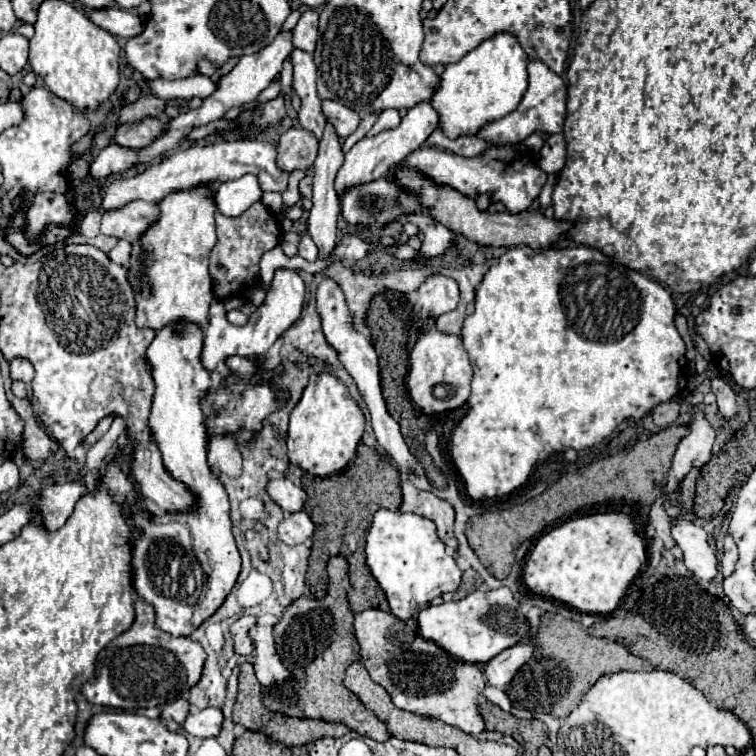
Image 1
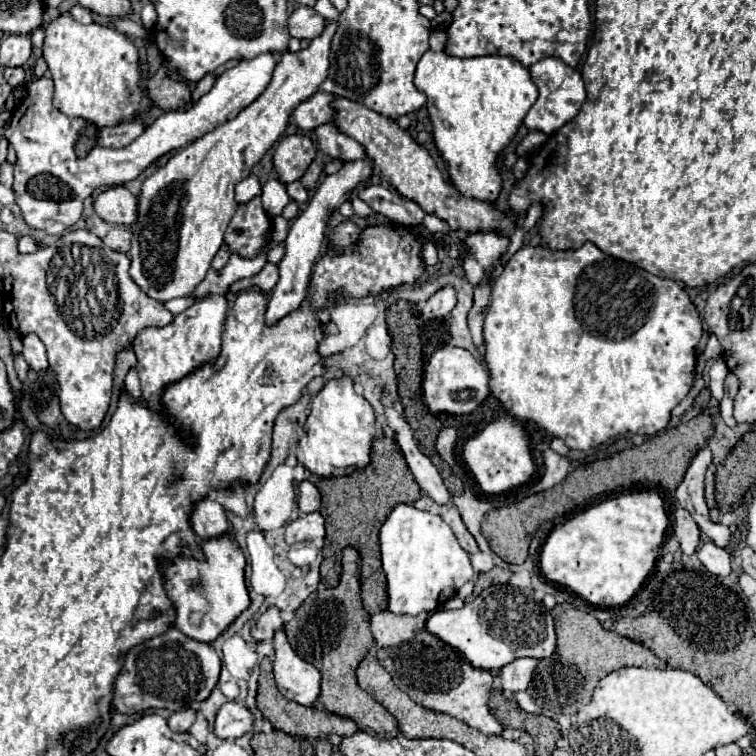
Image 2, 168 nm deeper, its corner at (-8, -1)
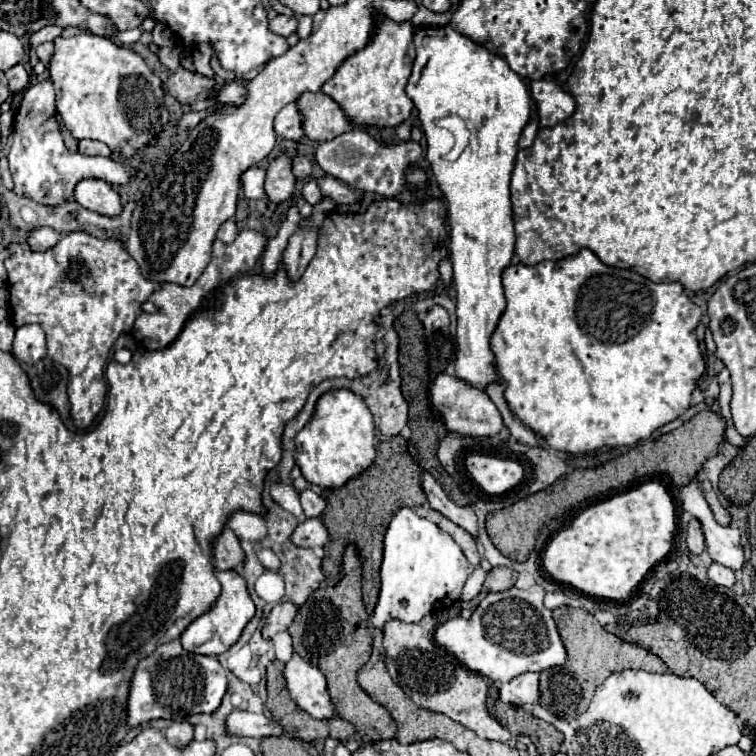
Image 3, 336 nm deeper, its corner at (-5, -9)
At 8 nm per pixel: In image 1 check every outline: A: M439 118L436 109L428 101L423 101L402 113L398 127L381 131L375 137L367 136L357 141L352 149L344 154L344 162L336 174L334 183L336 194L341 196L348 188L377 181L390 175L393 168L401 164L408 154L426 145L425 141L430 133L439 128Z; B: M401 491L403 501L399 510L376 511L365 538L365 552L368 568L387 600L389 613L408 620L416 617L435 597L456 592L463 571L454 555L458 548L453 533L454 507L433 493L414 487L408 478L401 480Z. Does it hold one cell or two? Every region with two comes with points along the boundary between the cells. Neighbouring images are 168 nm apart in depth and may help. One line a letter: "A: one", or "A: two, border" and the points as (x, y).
A: one
B: two, border (399, 510), (429, 518), (444, 547), (454, 553)

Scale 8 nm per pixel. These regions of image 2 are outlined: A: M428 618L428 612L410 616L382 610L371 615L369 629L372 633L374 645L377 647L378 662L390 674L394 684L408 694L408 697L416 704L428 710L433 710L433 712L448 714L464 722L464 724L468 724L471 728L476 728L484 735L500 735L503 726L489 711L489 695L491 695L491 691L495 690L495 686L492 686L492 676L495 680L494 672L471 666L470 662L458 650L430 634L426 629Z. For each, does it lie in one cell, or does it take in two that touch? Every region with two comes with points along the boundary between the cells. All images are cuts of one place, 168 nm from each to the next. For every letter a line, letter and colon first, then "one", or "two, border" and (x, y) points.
A: one

